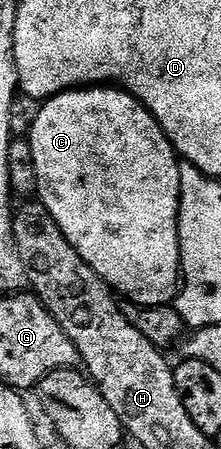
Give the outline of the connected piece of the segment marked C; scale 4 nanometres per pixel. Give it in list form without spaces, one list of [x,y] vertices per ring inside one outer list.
[[[85,86],[74,88],[71,92],[63,92],[43,101],[39,105],[36,117],[32,120],[32,149],[34,150],[34,170],[36,171],[36,190],[39,203],[58,222],[62,234],[66,234],[66,242],[78,250],[80,257],[104,279],[105,284],[113,293],[119,294],[125,301],[132,301],[145,308],[154,308],[160,305],[171,305],[178,295],[181,286],[181,260],[179,240],[179,206],[180,186],[179,170],[182,163],[177,156],[176,149],[166,138],[162,126],[146,110],[142,102],[138,102],[129,92],[115,86]]]

